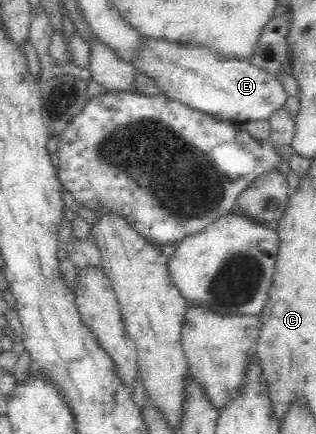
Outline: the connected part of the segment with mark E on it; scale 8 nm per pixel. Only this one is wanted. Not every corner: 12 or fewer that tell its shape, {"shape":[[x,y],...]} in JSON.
{"shape":[[141,35],[130,64],[215,118],[268,119],[288,96],[250,60]]}

